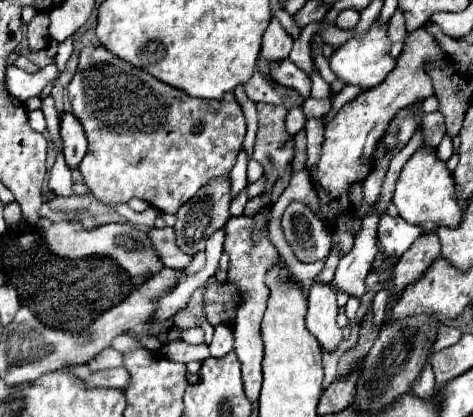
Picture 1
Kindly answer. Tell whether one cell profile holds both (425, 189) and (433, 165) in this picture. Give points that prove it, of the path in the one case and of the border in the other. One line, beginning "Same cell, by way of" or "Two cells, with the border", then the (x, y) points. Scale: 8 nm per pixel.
Same cell, by way of (429, 180)

